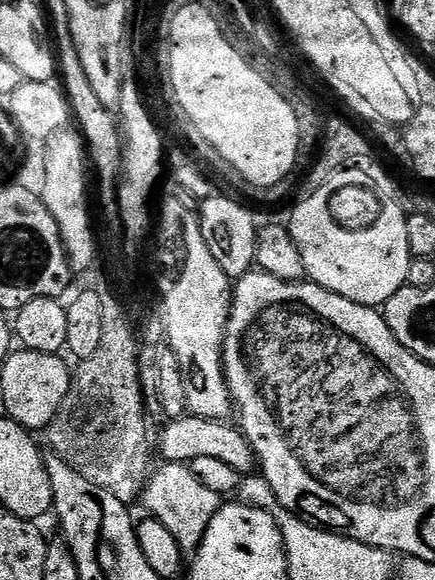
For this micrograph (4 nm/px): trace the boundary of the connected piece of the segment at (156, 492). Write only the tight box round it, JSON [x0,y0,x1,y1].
[140,463,224,550]

